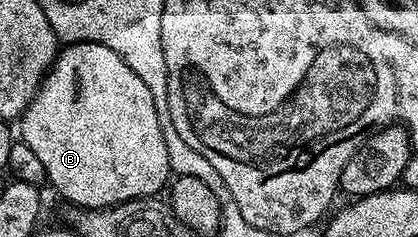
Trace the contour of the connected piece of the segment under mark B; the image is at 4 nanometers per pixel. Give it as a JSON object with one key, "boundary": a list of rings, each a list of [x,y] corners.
{"boundary":[[[66,44],[58,51],[53,65],[49,68],[49,73],[41,81],[40,88],[33,95],[33,100],[27,106],[27,110],[19,118],[21,132],[19,128],[20,143],[31,146],[32,152],[43,162],[45,179],[48,187],[53,187],[59,195],[66,201],[66,205],[75,208],[110,208],[116,204],[122,204],[128,200],[144,200],[158,195],[157,192],[170,183],[171,173],[167,162],[167,142],[163,142],[163,130],[159,130],[159,114],[155,114],[155,102],[151,99],[151,94],[147,91],[147,85],[139,79],[139,74],[115,54],[115,50],[107,50],[107,46],[98,44]]]}

